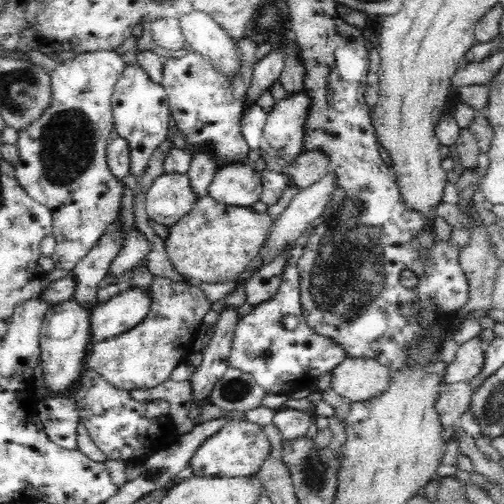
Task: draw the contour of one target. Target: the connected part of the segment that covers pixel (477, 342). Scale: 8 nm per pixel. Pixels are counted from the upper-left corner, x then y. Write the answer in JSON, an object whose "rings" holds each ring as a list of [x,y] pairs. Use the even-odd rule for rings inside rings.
{"rings":[[[479,336],[459,345],[456,358],[444,369],[443,384],[476,380],[477,372],[483,367],[486,348],[487,344]]]}

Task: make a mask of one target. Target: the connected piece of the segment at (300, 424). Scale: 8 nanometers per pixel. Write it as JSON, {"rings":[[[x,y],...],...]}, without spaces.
{"rings":[[[290,407],[280,408],[273,416],[273,424],[281,432],[282,443],[300,438],[308,432],[310,424],[315,422],[314,413],[302,412]]]}

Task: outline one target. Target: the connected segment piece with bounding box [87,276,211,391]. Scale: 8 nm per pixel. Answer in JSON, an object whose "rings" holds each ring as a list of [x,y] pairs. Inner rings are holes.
{"rings":[[[155,277],[149,287],[152,304],[146,319],[128,332],[97,342],[87,358],[88,368],[123,391],[154,388],[170,380],[172,370],[194,352],[192,344],[198,338],[198,328],[211,309],[200,287],[183,280]]]}

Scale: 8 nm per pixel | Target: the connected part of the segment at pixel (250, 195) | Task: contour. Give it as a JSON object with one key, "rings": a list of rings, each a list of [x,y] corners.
{"rings":[[[242,161],[218,167],[208,193],[228,206],[250,208],[260,200],[262,188],[259,172]]]}

